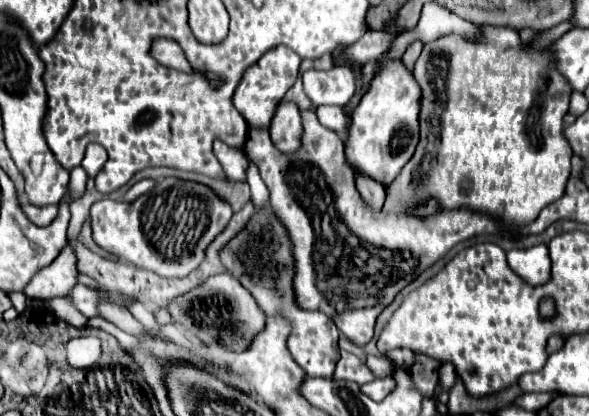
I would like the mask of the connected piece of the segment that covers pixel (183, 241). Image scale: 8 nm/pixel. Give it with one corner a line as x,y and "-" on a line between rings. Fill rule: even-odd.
164,179
162,187
154,187
134,203
104,199
90,207
90,225
96,245
160,277
188,277
198,269
208,245
226,229
230,217
230,205
220,201
212,189
180,179

